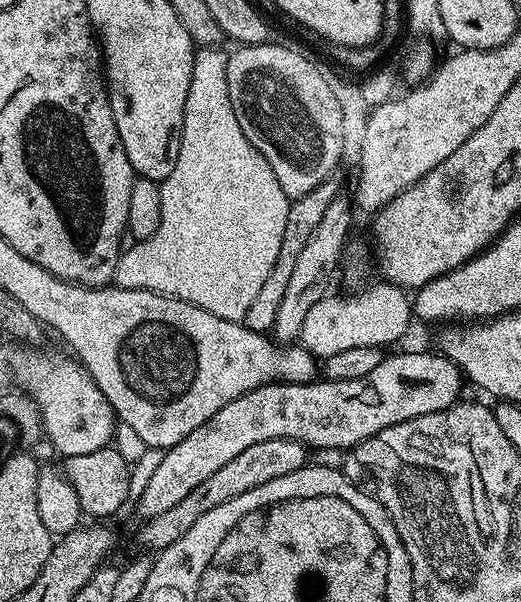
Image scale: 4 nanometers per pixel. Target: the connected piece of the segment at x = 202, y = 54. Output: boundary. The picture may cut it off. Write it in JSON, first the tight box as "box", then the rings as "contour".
{"box":[112,45,292,323],"contour":[[[215,45],[194,52],[176,165],[157,188],[158,224],[147,239],[131,247],[129,244],[119,254],[112,283],[124,289],[144,289],[170,295],[173,299],[188,301],[224,321],[240,323],[245,320],[248,308],[260,293],[268,273],[272,273],[272,265],[276,265],[292,201],[284,193],[282,183],[276,181],[272,165],[268,165],[252,141],[244,137],[244,129],[240,129],[240,121],[236,121],[236,109],[232,109],[232,101],[228,97],[230,56],[222,49]]]}

